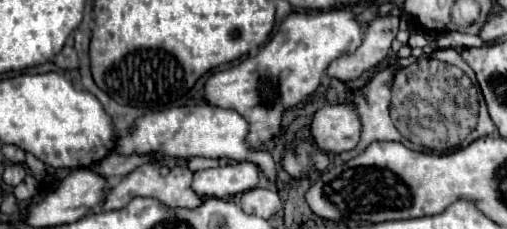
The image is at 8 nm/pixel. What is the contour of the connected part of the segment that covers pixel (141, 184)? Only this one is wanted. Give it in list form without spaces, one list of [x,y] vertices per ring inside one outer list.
[[[143,163],[139,165],[135,171],[131,171],[127,177],[123,177],[115,187],[111,187],[105,195],[105,201],[103,201],[103,209],[105,211],[113,211],[113,209],[123,209],[133,197],[153,197],[157,199],[159,203],[175,209],[175,207],[187,207],[187,209],[193,209],[193,207],[199,207],[201,205],[201,197],[191,189],[191,179],[193,179],[193,173],[187,169],[187,167],[173,167],[171,173],[167,177],[161,177],[157,173],[157,165],[155,163]]]

